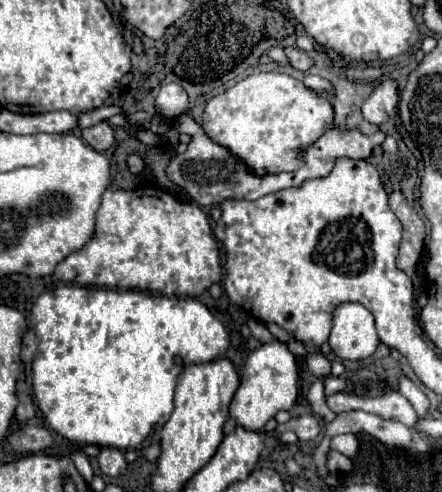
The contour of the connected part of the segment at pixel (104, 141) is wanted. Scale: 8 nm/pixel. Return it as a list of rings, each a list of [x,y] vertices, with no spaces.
[[[100,122],[94,128],[82,130],[82,138],[96,150],[96,152],[106,152],[114,148],[114,130],[108,126],[108,122]]]

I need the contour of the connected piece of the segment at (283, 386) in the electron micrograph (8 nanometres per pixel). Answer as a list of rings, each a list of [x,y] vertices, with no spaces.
[[[272,340],[268,344],[262,344],[254,352],[248,354],[242,376],[240,376],[240,388],[234,394],[234,400],[230,404],[230,418],[224,426],[224,434],[230,434],[236,424],[244,426],[246,430],[262,430],[264,424],[274,418],[280,410],[290,410],[296,404],[298,398],[298,364],[296,356],[288,350],[288,346],[280,340]]]

